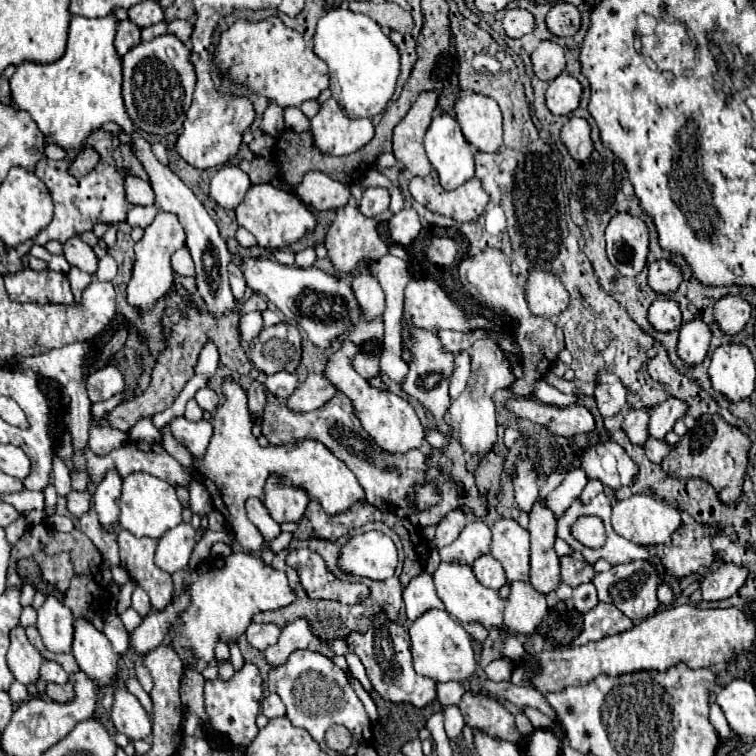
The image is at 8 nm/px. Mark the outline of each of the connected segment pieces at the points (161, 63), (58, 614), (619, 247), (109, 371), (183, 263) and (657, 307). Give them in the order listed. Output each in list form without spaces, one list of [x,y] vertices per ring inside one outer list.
[[[164,33],[148,43],[132,47],[122,57],[124,105],[140,131],[164,137],[182,129],[196,85],[196,71],[190,55],[192,51],[188,45],[184,45],[176,35]]]
[[[46,595],[46,601],[38,609],[38,631],[48,651],[68,653],[72,647],[72,611],[54,595]]]
[[[618,213],[610,219],[606,227],[606,251],[610,263],[626,277],[636,277],[646,267],[646,255],[648,255],[648,243],[650,243],[650,231],[646,223],[630,213]]]
[[[106,365],[98,371],[94,371],[88,379],[86,379],[86,389],[88,389],[88,397],[92,403],[110,399],[112,395],[124,391],[124,377],[118,371],[118,367],[114,365]]]
[[[180,247],[174,255],[172,255],[172,269],[180,275],[186,275],[186,277],[192,277],[194,273],[194,263],[192,263],[192,257],[188,253],[188,247]]]
[[[658,295],[656,301],[650,305],[648,319],[658,331],[678,329],[682,325],[682,311],[678,307],[678,301],[666,295]]]

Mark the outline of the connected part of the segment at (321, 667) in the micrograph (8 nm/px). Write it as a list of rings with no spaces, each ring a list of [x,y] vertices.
[[[296,651],[288,657],[286,663],[270,669],[268,677],[268,689],[272,693],[278,693],[280,699],[286,705],[286,717],[292,721],[296,727],[308,729],[308,733],[320,743],[320,747],[326,753],[334,753],[328,749],[324,741],[324,733],[330,725],[338,723],[350,729],[352,733],[352,745],[346,749],[346,755],[356,755],[360,745],[368,745],[372,739],[372,729],[370,729],[370,717],[366,715],[366,709],[362,701],[356,697],[354,689],[350,687],[346,673],[332,663],[326,655],[318,651]]]

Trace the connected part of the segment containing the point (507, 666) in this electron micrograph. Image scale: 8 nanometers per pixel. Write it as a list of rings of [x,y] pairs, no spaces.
[[[505,656],[490,662],[485,668],[485,674],[487,677],[494,682],[508,681],[511,678],[514,665]]]

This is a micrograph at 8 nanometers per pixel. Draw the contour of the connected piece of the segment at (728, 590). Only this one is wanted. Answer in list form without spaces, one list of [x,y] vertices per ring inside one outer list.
[[[726,561],[704,577],[702,587],[700,587],[702,597],[706,601],[718,601],[718,599],[732,597],[744,585],[746,577],[748,577],[748,569],[744,565]]]

